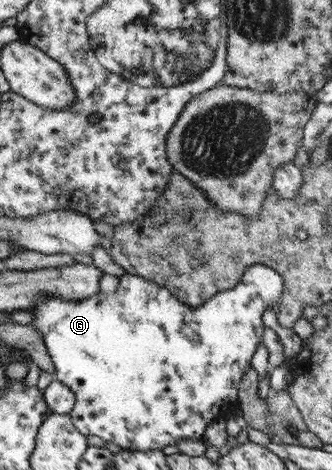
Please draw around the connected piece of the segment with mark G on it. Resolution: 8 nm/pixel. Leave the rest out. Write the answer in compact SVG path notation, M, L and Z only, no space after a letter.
M250 265L244 270L244 273L238 280L238 283L232 288L223 292L216 292L209 296L205 302L199 306L188 307L184 302L178 301L164 286L156 282L150 282L146 278L134 274L122 274L119 277L119 284L116 291L112 293L95 293L93 296L84 299L74 299L68 301L55 295L43 295L35 305L31 305L27 312L34 315L32 325L42 336L43 348L47 349L48 355L54 366L54 379L68 386L75 395L75 402L68 415L74 429L78 433L85 435L96 435L104 442L112 443L122 450L162 450L166 446L176 445L180 439L192 439L201 441L207 425L215 422L217 418L228 418L234 407L238 404L237 389L241 377L245 371L251 367L251 357L256 346L261 341L263 334L262 321L260 316L264 309L273 308L279 302L283 288L282 278L269 267L265 265Z

